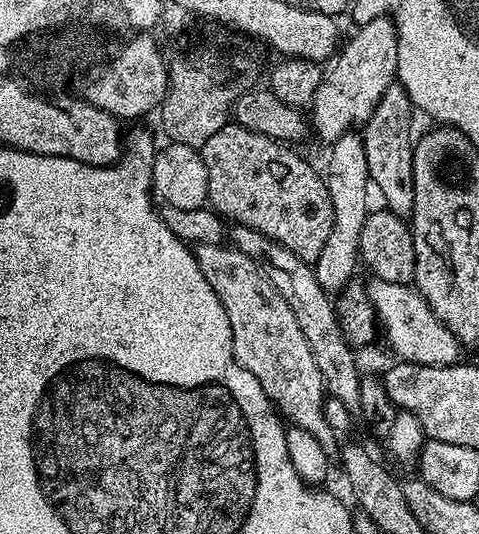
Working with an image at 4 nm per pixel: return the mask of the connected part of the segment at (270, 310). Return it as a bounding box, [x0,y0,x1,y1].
[192,243,334,446]

